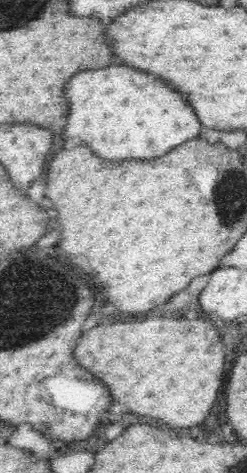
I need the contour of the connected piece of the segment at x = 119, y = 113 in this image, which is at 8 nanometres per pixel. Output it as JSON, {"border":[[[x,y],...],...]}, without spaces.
{"border":[[[115,65],[86,70],[73,76],[65,88],[69,101],[65,137],[81,139],[99,157],[120,161],[165,156],[173,148],[199,137],[203,124],[185,94],[173,90],[153,74],[135,70],[133,65]]]}

